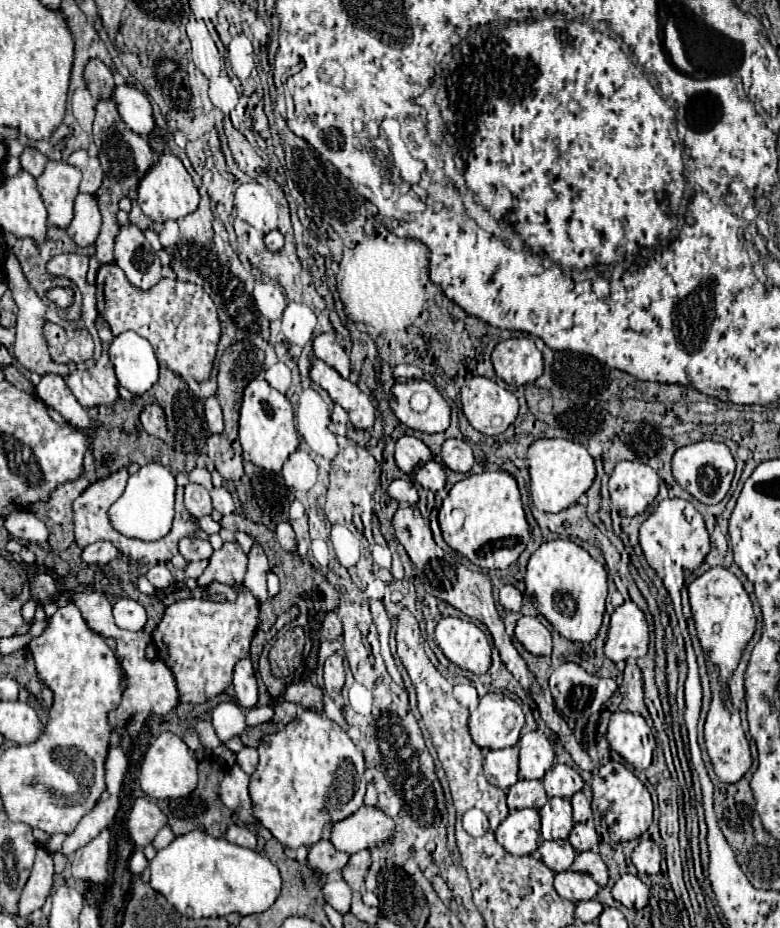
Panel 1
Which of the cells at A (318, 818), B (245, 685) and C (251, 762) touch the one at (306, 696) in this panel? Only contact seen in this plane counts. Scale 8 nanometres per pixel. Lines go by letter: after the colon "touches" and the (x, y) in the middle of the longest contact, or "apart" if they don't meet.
A: touches (311, 709)
B: apart
C: apart

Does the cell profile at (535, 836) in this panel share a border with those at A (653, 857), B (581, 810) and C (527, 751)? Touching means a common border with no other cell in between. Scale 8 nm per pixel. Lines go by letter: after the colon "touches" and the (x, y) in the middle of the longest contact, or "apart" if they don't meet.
A: apart
B: apart
C: apart

